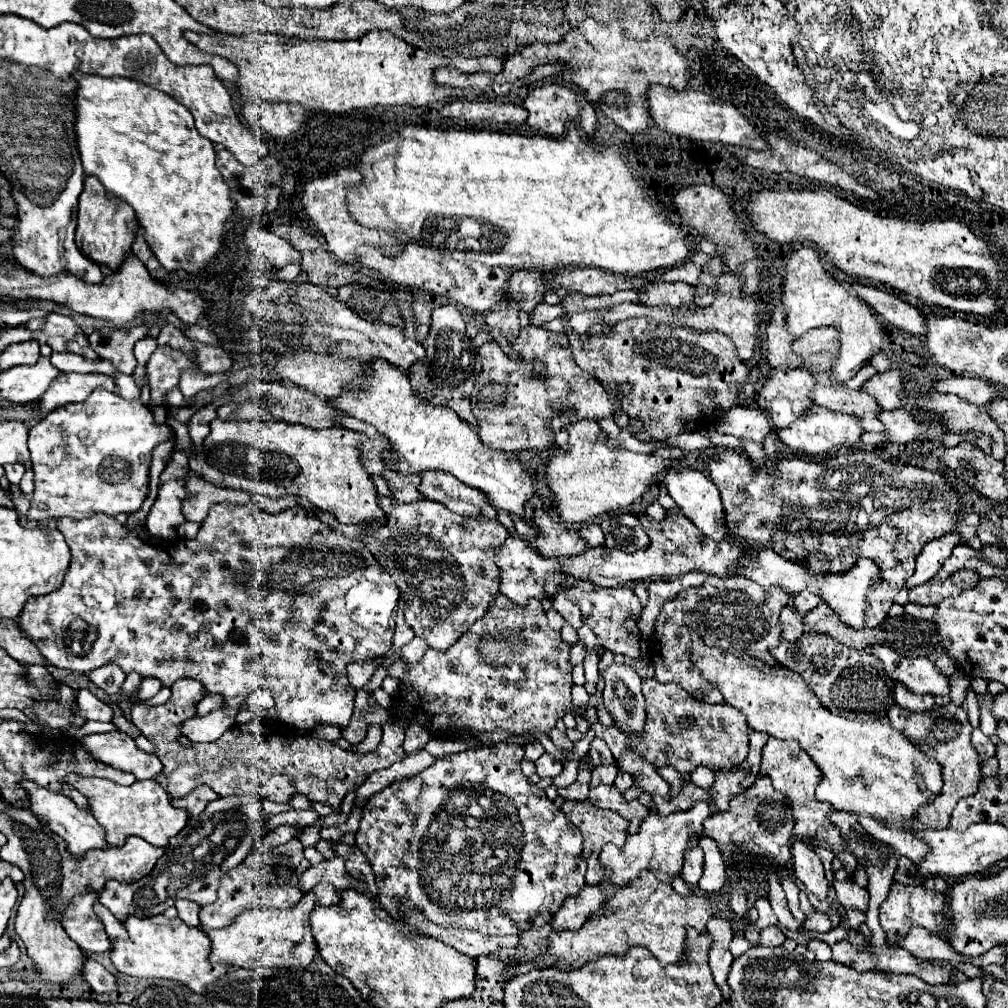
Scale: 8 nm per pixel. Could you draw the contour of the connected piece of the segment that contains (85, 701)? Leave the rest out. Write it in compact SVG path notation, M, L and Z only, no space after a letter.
M85 688L77 692L77 704L71 710L75 712L75 716L83 716L83 718L97 720L97 722L111 722L113 718L113 708L101 702L97 696L93 696Z

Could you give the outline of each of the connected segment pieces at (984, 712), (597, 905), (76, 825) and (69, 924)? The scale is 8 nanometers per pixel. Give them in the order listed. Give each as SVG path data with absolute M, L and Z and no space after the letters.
M985 700L983 702L983 706L981 706L981 730L987 734L987 736L993 736L995 734L995 726L997 726L997 720L991 716L991 712L989 712L989 700Z
M585 886L577 896L567 898L555 918L551 920L551 926L555 930L579 930L589 916L597 912L605 912L607 896L597 886Z
M33 782L27 786L27 792L29 792L29 798L31 798L31 810L35 814L43 816L47 826L67 842L67 850L73 856L83 858L83 856L87 856L89 850L97 850L97 848L107 848L109 846L103 828L99 828L99 822L89 812L79 810L73 804L71 798L67 798L63 794L57 794L57 792L51 792L51 790L47 790L43 786L37 786Z
M97 894L79 896L79 900L73 900L73 904L65 910L61 920L69 938L77 942L85 952L105 952L111 948L109 936L103 930L103 922L93 910L97 900Z

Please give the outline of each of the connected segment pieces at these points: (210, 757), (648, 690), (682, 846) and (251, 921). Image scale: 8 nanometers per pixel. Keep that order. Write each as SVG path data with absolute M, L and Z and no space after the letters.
M180 679L171 686L171 692L171 698L161 706L147 706L141 702L131 706L133 724L157 746L157 758L163 764L171 798L183 798L195 786L205 784L219 796L251 794L259 800L289 802L295 794L303 794L311 802L329 802L331 796L343 800L347 792L357 790L371 772L387 768L405 756L405 730L395 722L383 724L381 744L375 752L367 754L343 750L333 742L287 728L279 728L269 736L269 726L263 726L263 722L233 726L215 742L191 744L185 748L179 742L181 726L195 715L196 705L206 696L205 689L197 680Z
M655 678L643 682L643 696L647 702L645 736L641 742L631 740L629 746L655 768L671 764L677 772L691 772L703 764L713 770L731 770L747 758L751 730L747 728L743 712L731 708L729 704L693 700L678 684L661 684Z
M703 800L695 802L695 806L685 812L673 812L669 816L661 816L655 810L651 810L649 816L643 820L639 832L635 836L629 836L623 848L607 844L601 850L599 858L603 866L607 866L613 872L611 882L621 886L621 884L627 884L629 880L635 880L643 870L653 870L659 880L671 884L671 878L677 876L683 866L685 852L693 848L691 836L697 836L697 838L703 836L703 822L707 816L711 816L711 810Z
M317 884L295 906L283 912L251 908L241 912L235 922L223 930L207 930L211 938L211 962L233 964L241 968L305 968L317 955L317 946L309 926L309 914L315 906L339 904L339 892L331 884Z

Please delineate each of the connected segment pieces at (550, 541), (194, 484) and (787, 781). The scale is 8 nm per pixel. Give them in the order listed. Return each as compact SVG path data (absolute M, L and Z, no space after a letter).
M535 510L533 516L535 516L537 530L541 532L533 548L543 556L575 556L589 548L589 544L579 536L577 530L561 530L555 526L549 528L547 522L551 520L547 520L545 510Z
M197 474L187 476L187 490L189 490L189 498L183 504L183 514L191 522L203 522L203 518L207 516L207 510L219 502L229 502L239 506L251 504L249 492L215 486Z
M769 737L763 748L761 774L767 774L773 780L775 790L783 792L791 800L791 808L793 808L793 816L795 816L795 828L793 828L795 836L805 838L807 834L811 834L811 836L815 836L815 840L811 842L813 846L819 844L823 848L829 848L843 864L857 866L855 856L851 856L851 852L847 852L843 848L843 836L841 836L839 828L835 828L829 820L829 816L833 812L831 804L815 800L815 788L817 788L817 782L821 780L821 772L819 772L819 766L811 760L811 756L807 756L807 752L803 752L803 748L799 748L797 740L777 740L777 738Z

